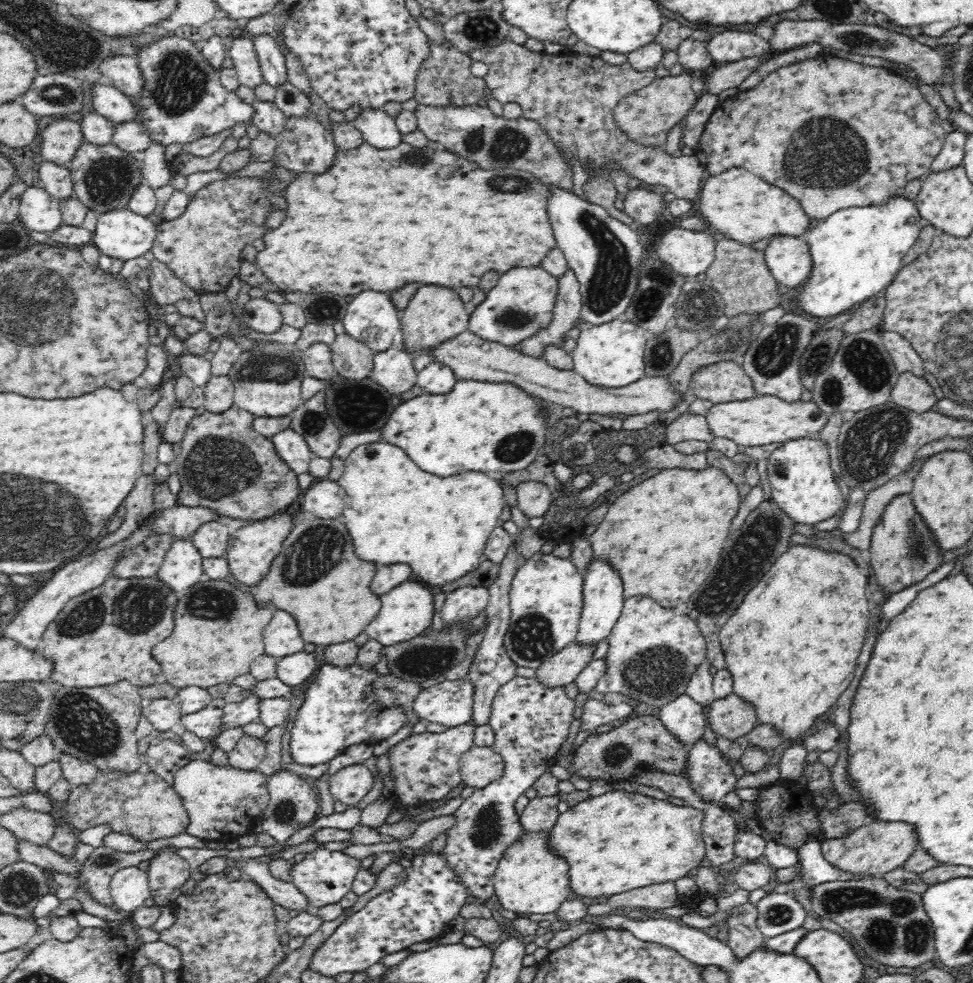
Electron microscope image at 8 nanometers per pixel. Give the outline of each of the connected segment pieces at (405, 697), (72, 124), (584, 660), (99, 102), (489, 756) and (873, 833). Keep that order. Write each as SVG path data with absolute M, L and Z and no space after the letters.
M326 663L315 674L290 730L289 752L296 764L316 766L329 762L348 746L362 742L378 744L405 722L419 722L412 711L412 702L420 694L418 683L404 681L392 673L380 676L377 671L366 671L356 664L340 669Z
M62 118L40 130L42 156L58 166L68 166L80 145L85 141L80 121Z
M569 644L560 652L544 661L536 670L535 677L548 689L563 687L576 680L584 667L592 661L595 646Z
M96 83L92 88L92 100L94 100L95 113L116 124L139 118L138 110L130 97L112 85Z
M474 745L464 752L459 767L461 780L465 786L480 789L504 774L505 762L493 747Z
M868 820L868 824L862 825L844 837L824 838L821 842L821 851L826 862L854 877L883 876L891 870L900 868L916 849L918 849L918 839L914 826L902 822L884 823L884 821Z

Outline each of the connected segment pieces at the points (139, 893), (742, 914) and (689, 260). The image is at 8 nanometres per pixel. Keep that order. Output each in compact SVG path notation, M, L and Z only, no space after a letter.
M136 866L121 868L114 873L110 881L110 892L113 907L120 910L124 916L130 916L150 898L151 890L146 871Z
M746 903L736 907L732 916L725 922L730 929L730 939L727 946L732 950L735 962L742 962L752 952L763 946L765 937L756 925L757 907Z
M678 225L661 238L656 252L658 259L672 267L672 271L684 280L693 280L712 264L716 244L710 230L696 232Z

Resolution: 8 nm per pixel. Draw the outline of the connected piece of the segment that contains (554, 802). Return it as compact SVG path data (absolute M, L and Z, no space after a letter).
M543 796L532 799L521 814L521 821L527 832L548 832L552 830L558 813L558 797Z

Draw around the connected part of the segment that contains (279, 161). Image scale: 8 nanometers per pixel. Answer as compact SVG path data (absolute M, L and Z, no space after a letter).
M315 116L290 118L285 121L285 129L279 137L273 161L277 166L288 168L295 173L324 174L334 164L337 151L332 133L328 132Z

